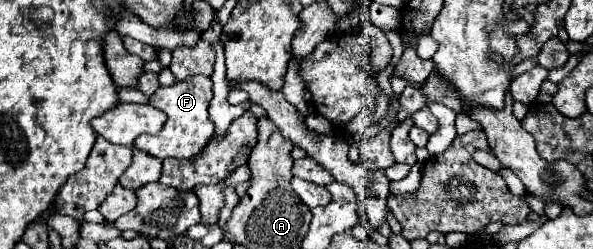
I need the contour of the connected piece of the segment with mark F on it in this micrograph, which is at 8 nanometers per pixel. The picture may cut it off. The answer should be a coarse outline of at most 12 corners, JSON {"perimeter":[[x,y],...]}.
{"perimeter":[[212,79],[160,87],[150,105],[168,115],[158,135],[134,145],[158,159],[190,159],[214,123]]}

